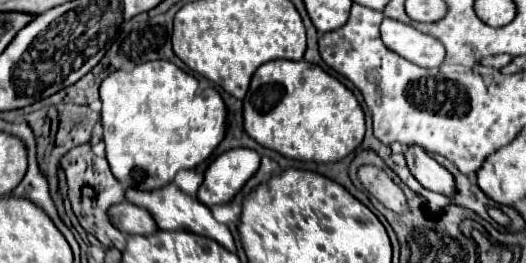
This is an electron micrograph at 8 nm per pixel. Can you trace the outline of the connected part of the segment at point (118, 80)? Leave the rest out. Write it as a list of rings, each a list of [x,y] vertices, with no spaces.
[[[147,61],[135,65],[131,71],[113,71],[101,83],[101,101],[107,161],[125,189],[133,187],[141,191],[153,191],[171,183],[179,169],[193,169],[195,165],[203,163],[225,137],[227,109],[221,95],[213,87],[201,89],[193,75],[181,71],[169,61]]]

